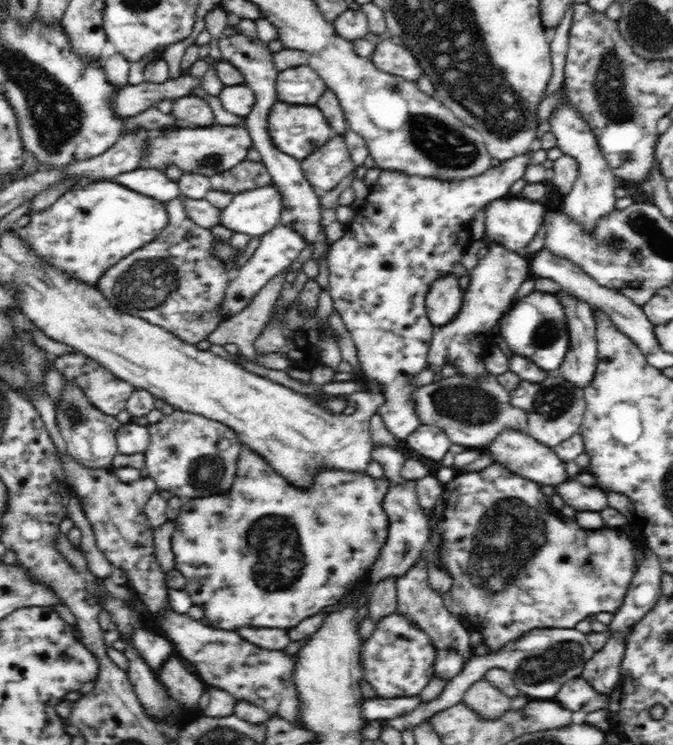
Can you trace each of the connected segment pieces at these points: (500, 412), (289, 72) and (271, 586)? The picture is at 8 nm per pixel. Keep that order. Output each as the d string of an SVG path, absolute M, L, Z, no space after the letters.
M489 371L486 376L465 376L457 372L447 379L421 386L412 397L421 424L441 428L452 443L470 449L485 449L504 429L529 432L526 412L512 406L510 392Z
M310 64L280 71L275 87L278 100L306 106L316 105L327 88Z
M244 443L241 444L237 468L237 475L232 486L224 493L184 501L180 514L174 520L175 531L170 538L172 551L175 555L175 568L184 575L187 581L185 591L188 592L193 604L202 608L212 627L222 630L236 630L242 626L282 628L284 630L294 628L302 620L318 614L320 610L338 604L356 580L370 574L374 562L378 560L380 552L386 544L386 538L388 538L388 515L384 513L384 507L382 507L382 500L391 486L391 482L386 477L373 478L366 473L324 467L316 474L316 480L313 485L309 486L309 490L298 490L280 473L276 472L266 459L258 456L258 453Z

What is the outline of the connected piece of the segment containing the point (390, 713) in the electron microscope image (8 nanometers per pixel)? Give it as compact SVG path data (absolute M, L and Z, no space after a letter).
M400 696L394 698L369 698L364 700L366 720L390 720L414 710L423 700L420 696Z

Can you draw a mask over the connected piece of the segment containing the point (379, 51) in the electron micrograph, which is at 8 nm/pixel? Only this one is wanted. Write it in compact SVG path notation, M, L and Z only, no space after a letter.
M388 35L378 40L370 59L379 70L387 74L414 82L420 77L420 66L416 58L404 45Z

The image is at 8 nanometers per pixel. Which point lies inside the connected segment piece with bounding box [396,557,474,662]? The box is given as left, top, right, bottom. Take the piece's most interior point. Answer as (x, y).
(416, 599)

